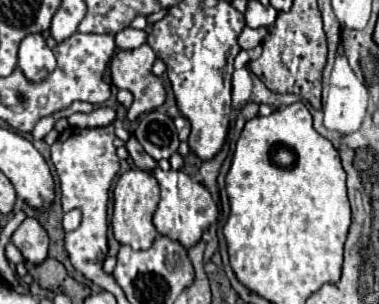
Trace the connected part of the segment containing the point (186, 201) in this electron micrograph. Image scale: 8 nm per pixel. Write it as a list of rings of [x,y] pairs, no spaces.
[[[157,166],[151,170],[151,174],[157,178],[157,182],[161,186],[161,202],[159,202],[155,216],[153,216],[153,224],[155,224],[157,232],[179,242],[183,248],[195,246],[201,240],[201,234],[217,220],[217,214],[219,214],[217,204],[213,202],[209,190],[203,184],[189,178],[181,170],[163,172]]]

